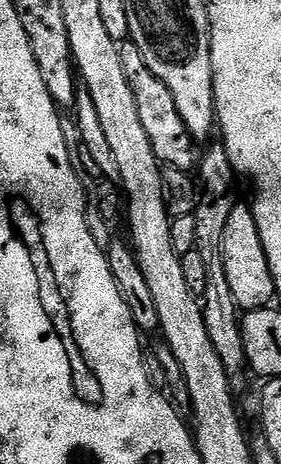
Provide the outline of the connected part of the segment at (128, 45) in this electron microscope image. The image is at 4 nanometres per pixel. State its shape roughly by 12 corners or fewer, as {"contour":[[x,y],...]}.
{"contour":[[119,42],[138,119],[161,166],[198,165],[170,87]]}

